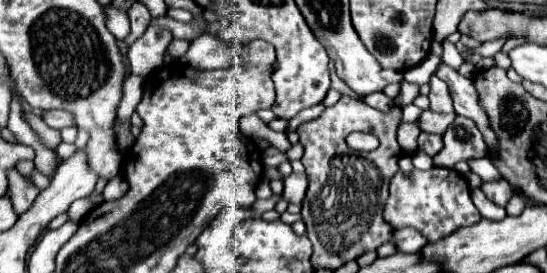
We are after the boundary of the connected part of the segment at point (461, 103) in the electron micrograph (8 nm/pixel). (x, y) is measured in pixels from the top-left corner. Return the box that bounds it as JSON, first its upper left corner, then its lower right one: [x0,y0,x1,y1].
[435,63,497,149]

